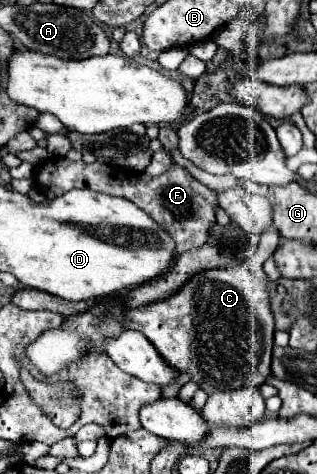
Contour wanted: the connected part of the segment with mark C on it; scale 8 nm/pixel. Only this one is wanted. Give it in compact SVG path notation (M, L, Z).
M266 231L260 237L258 253L246 263L198 273L174 297L128 311L122 325L144 333L164 361L180 375L188 373L208 395L218 389L260 387L270 373L274 347L274 317L270 313L268 279L262 263L276 251L278 243L278 231Z

